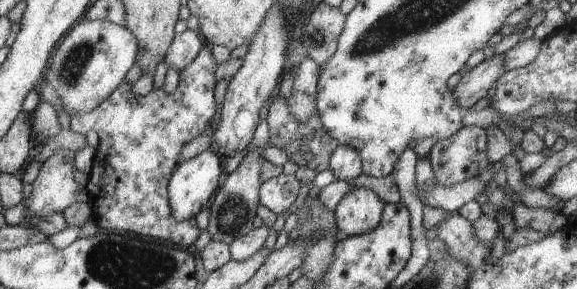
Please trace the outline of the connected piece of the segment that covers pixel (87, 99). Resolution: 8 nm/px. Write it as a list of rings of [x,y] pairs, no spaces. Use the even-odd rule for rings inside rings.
[[[106,20],[81,21],[74,24],[48,65],[49,82],[62,99],[69,116],[93,112],[107,100],[125,80],[139,56],[139,42],[127,27]]]

